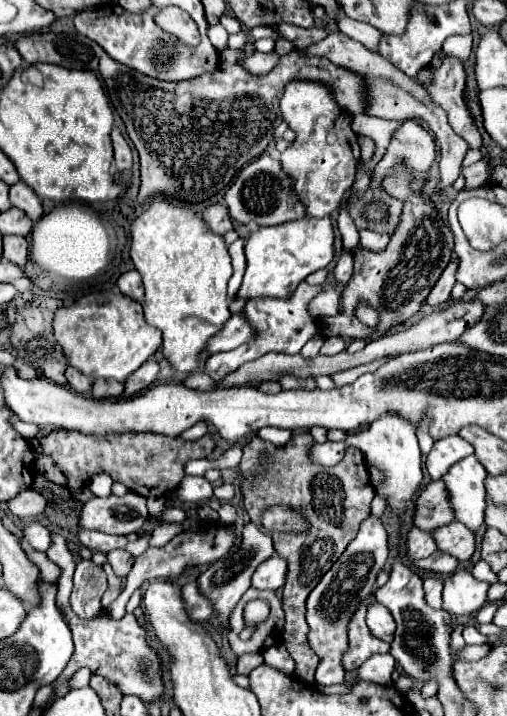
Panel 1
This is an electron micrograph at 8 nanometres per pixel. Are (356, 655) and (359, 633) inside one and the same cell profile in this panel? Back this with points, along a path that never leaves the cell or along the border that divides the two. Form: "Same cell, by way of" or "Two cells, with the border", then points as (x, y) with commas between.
Same cell, by way of (365, 645)

